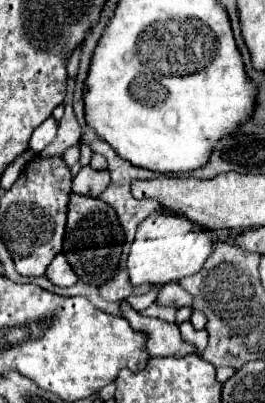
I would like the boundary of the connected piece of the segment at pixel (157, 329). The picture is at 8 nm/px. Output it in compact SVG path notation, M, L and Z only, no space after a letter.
M122 301L122 315L128 319L134 331L146 333L146 351L150 357L184 357L194 351L186 341L182 341L176 323L144 317L134 311L126 301Z

